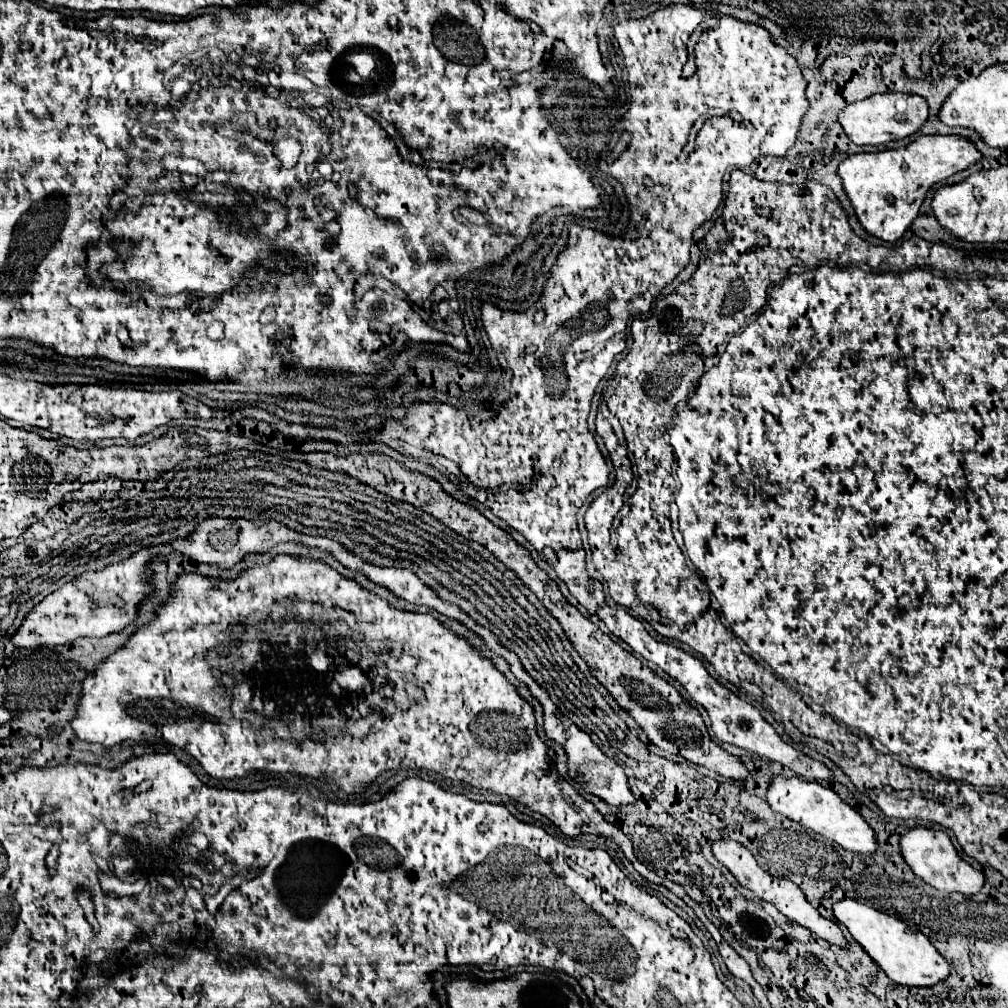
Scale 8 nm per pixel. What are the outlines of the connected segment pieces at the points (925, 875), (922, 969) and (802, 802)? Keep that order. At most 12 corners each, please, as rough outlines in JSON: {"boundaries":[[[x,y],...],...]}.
{"boundaries":[[[910,829],[902,855],[938,891],[976,895],[986,875],[946,831]],[[854,899],[834,917],[898,985],[930,987],[950,963],[926,935]],[[778,775],[776,813],[846,851],[878,851],[874,829],[816,781]]]}

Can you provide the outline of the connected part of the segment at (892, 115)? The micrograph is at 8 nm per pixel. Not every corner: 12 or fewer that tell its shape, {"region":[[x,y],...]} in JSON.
{"region":[[882,93],[838,121],[856,145],[884,145],[928,119],[920,95]]}

